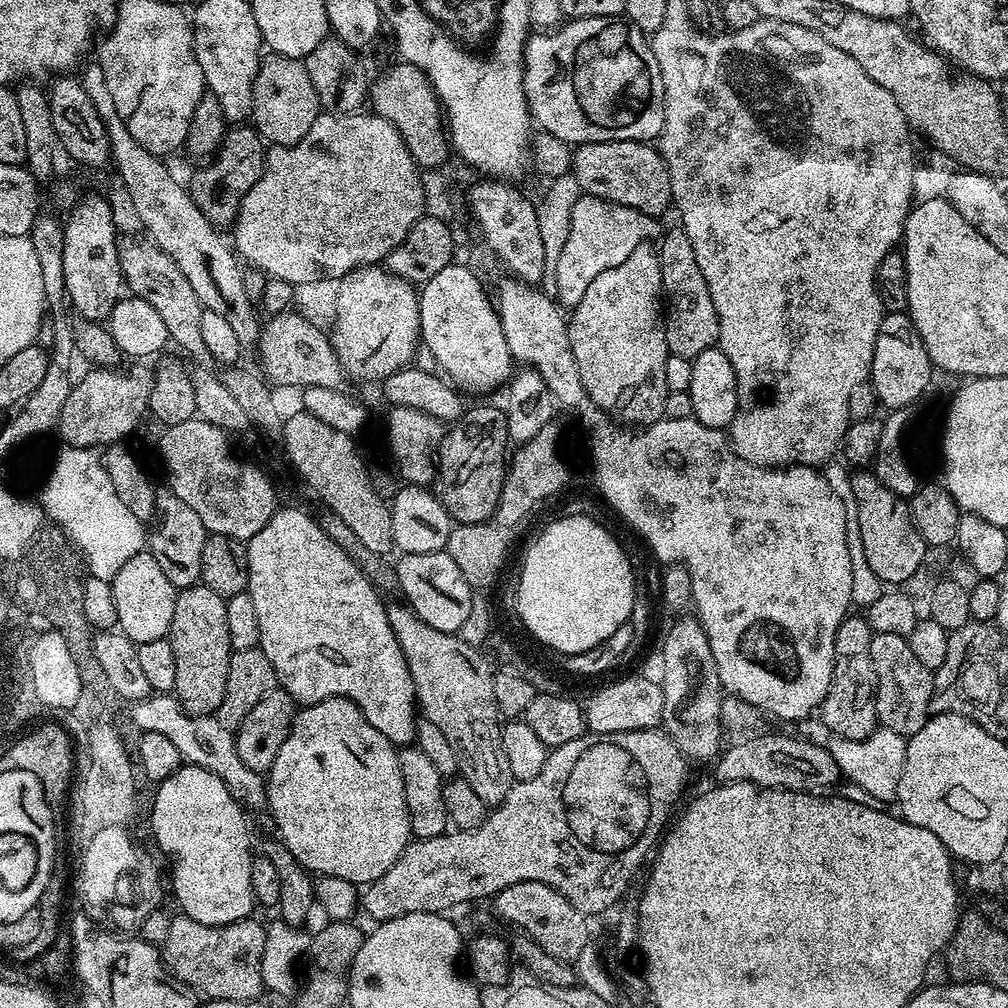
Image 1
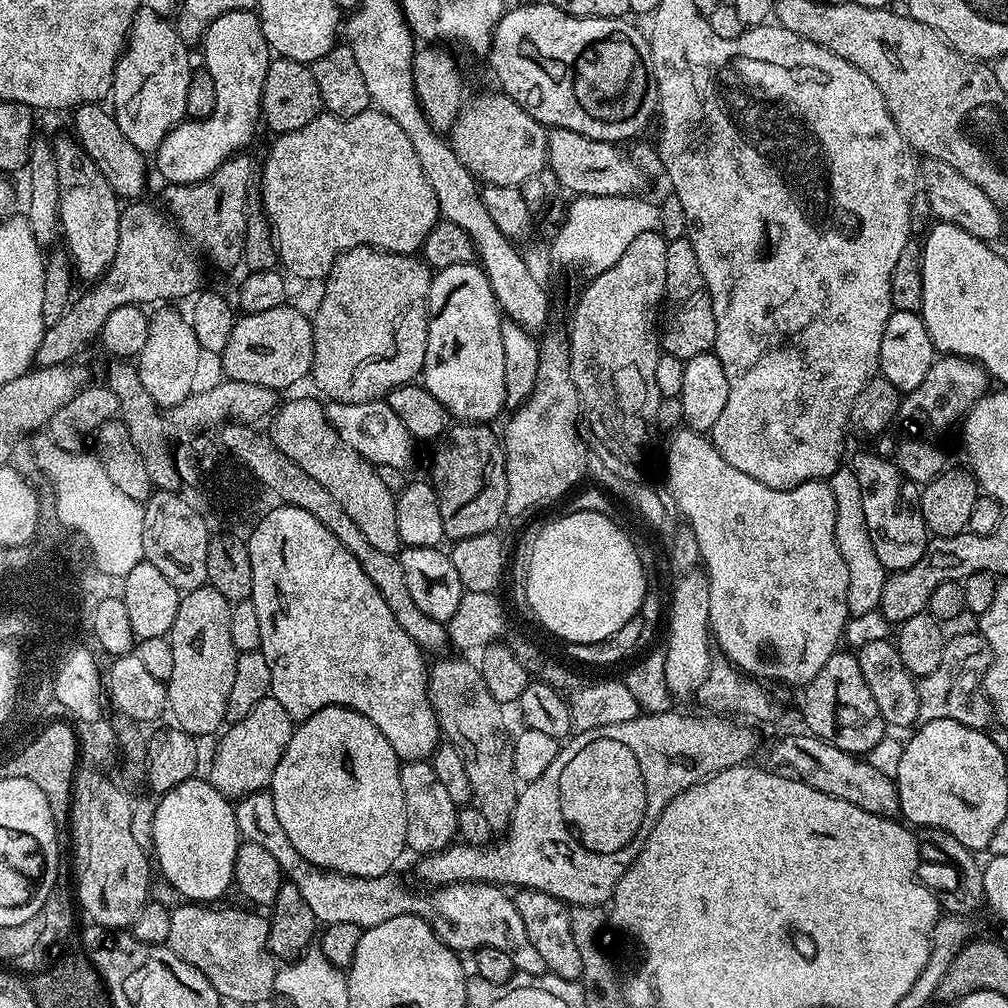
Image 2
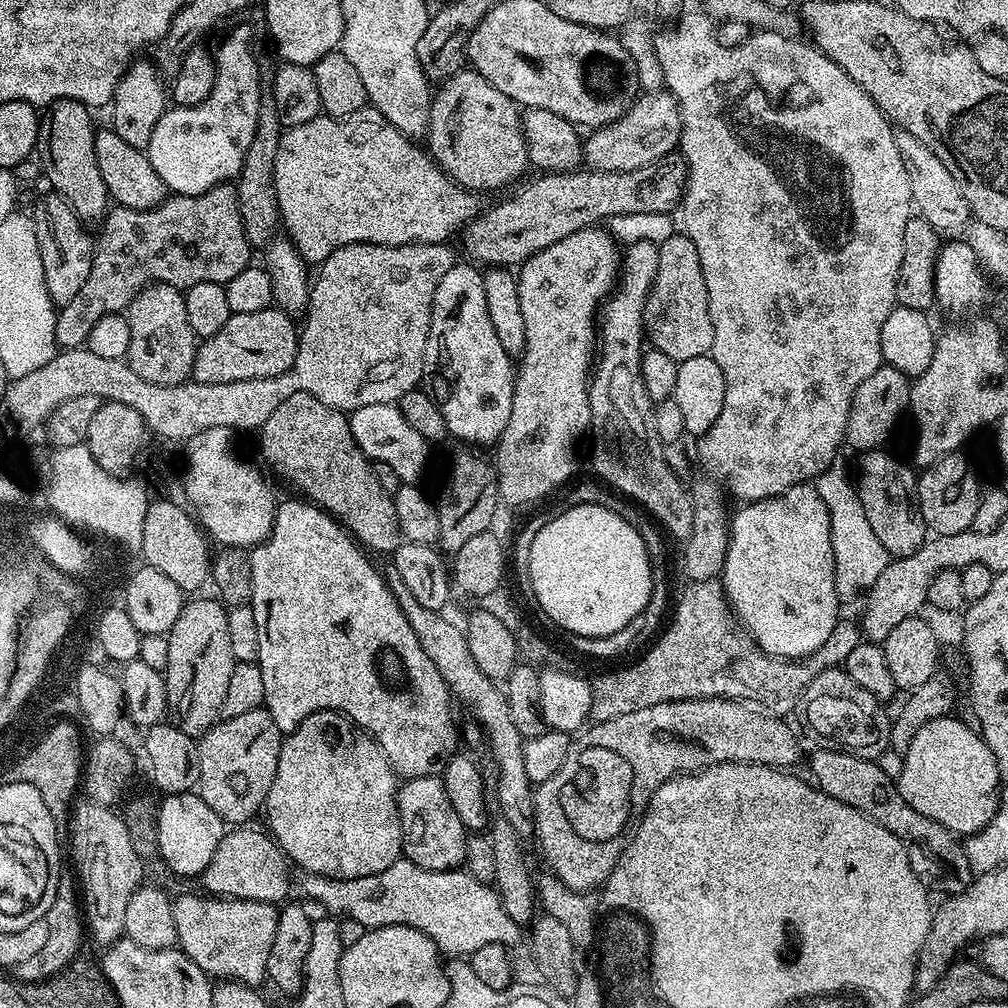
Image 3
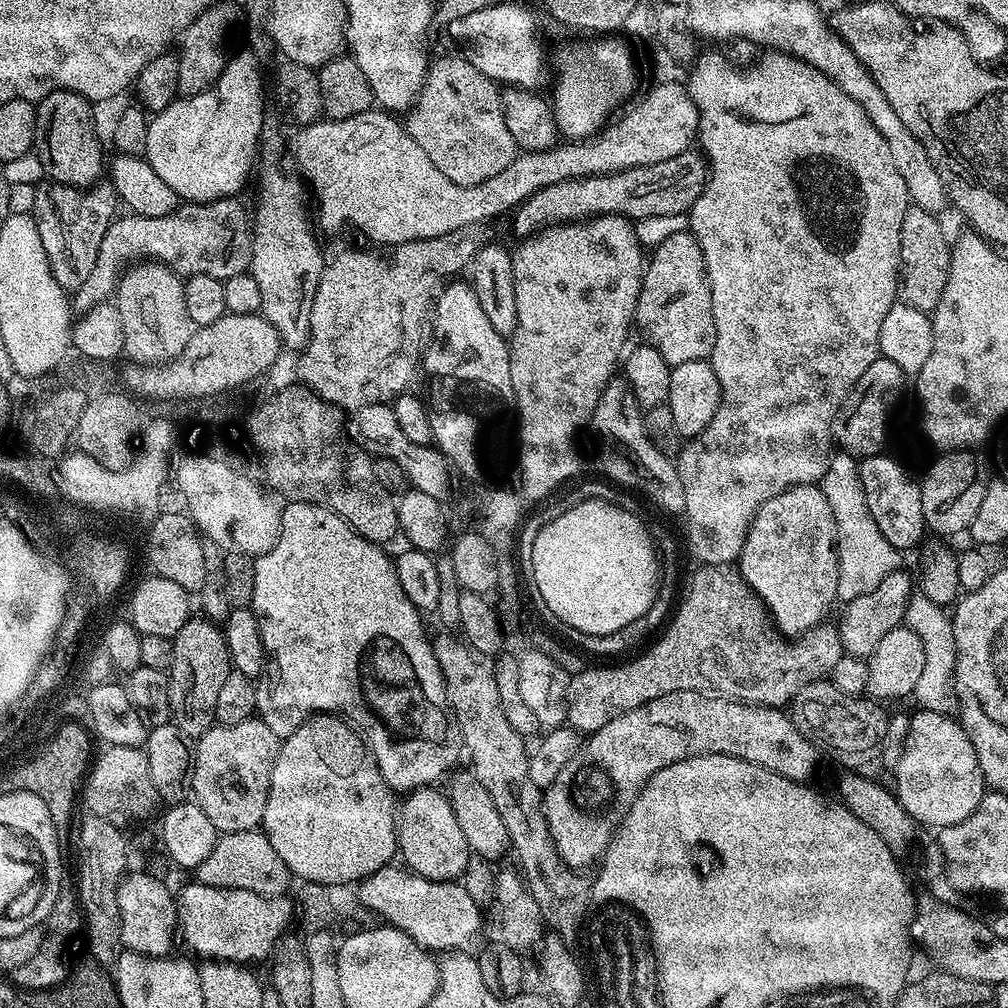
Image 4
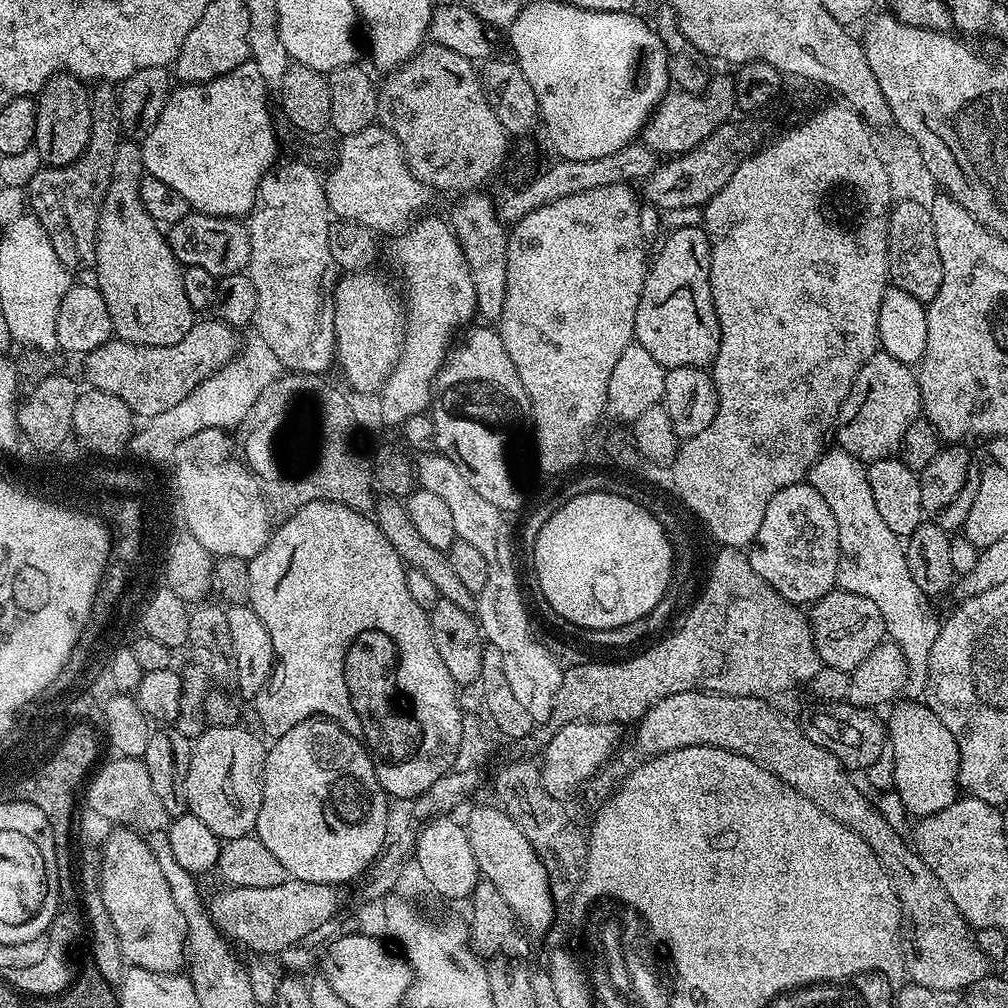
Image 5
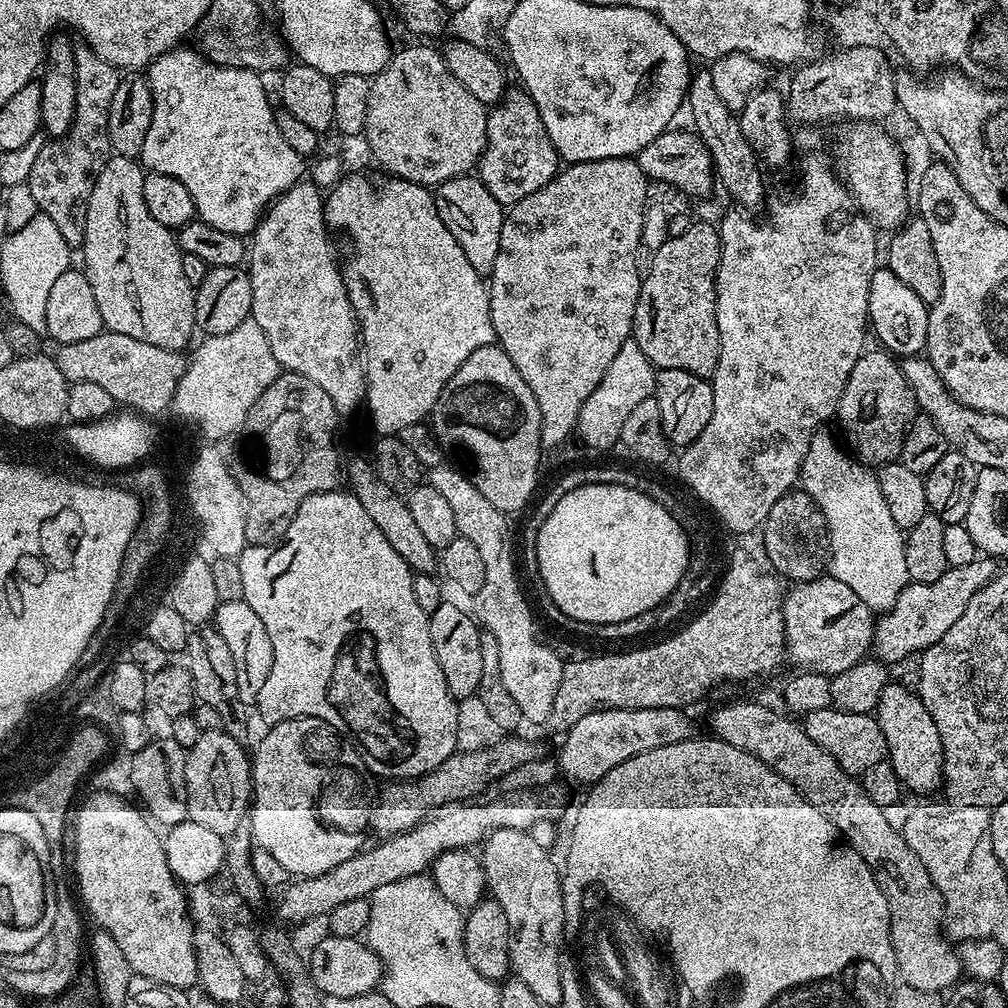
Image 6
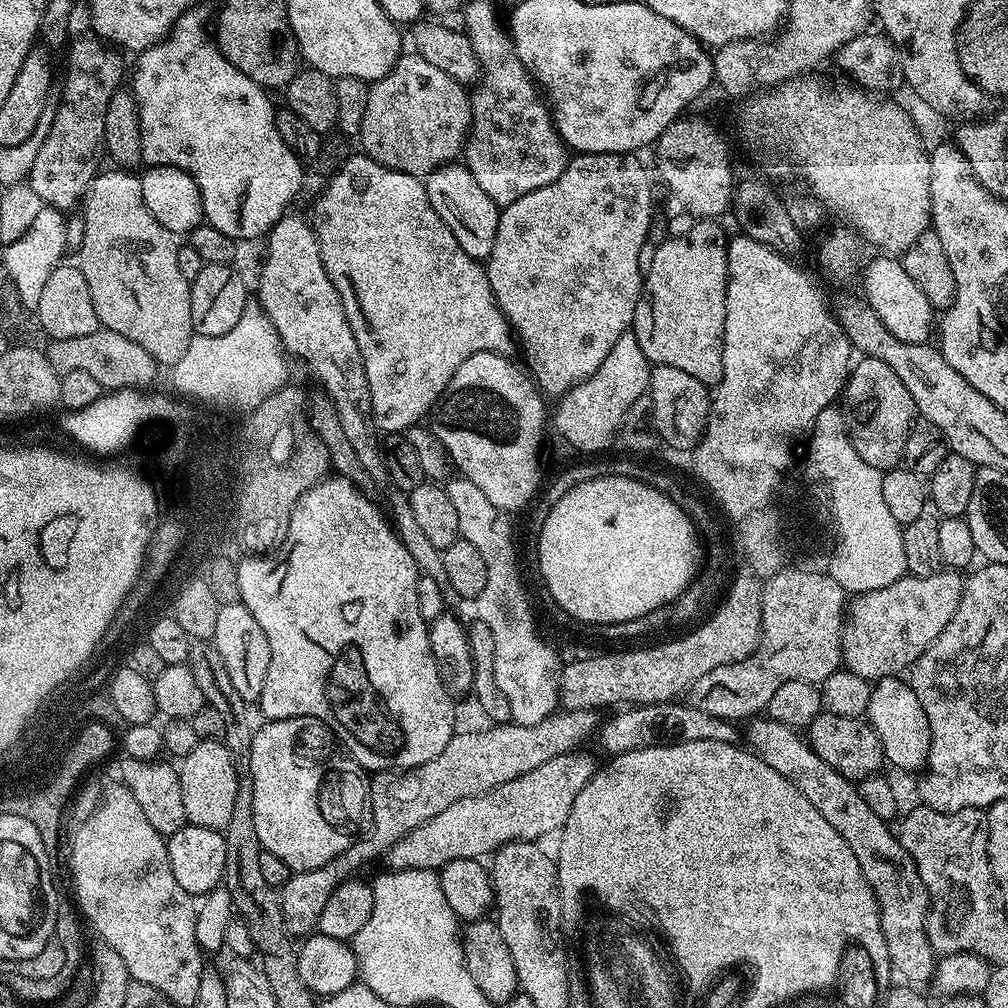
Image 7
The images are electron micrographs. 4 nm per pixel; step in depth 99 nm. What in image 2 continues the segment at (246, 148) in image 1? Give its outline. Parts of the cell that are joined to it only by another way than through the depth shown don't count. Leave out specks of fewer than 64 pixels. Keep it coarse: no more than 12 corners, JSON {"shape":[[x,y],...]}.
{"shape":[[252,160],[168,184],[181,230],[220,268],[239,265]]}

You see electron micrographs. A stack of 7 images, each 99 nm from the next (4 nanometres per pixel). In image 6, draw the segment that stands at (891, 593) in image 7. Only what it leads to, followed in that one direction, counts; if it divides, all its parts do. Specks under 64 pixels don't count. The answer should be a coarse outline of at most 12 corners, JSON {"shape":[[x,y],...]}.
{"shape":[[995,559],[908,583],[875,621],[875,659],[895,666],[938,642],[996,577]]}

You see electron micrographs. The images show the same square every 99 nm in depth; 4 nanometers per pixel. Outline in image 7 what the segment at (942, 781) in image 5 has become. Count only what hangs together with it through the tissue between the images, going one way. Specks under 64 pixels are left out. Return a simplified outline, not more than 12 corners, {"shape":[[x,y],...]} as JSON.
{"shape":[[911,683],[872,684],[866,719],[885,761],[928,761],[930,722]]}

